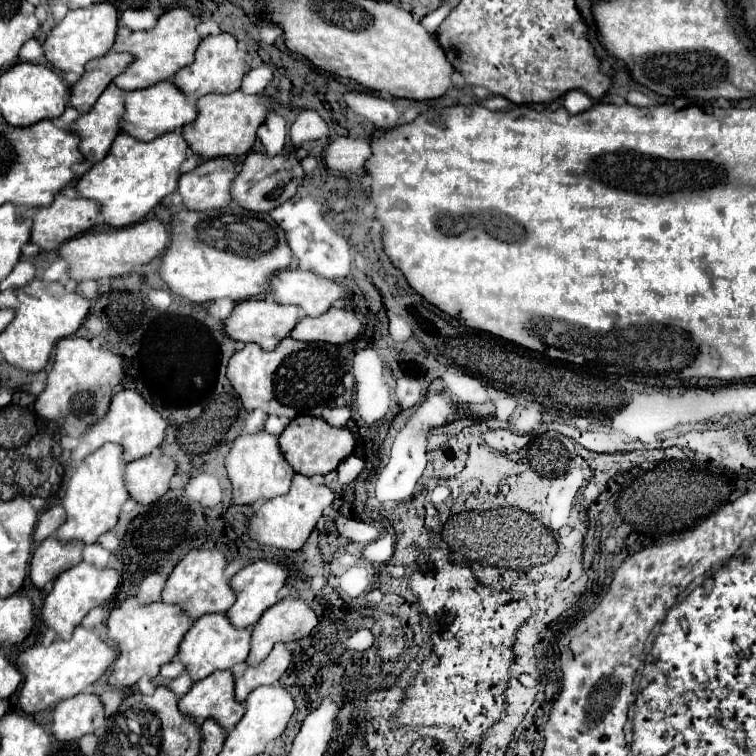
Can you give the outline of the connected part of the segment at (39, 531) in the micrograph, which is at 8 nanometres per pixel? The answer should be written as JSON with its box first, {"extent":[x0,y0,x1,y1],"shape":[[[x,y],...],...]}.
{"extent":[35,505,65,543],"shape":[[[53,505],[49,507],[45,513],[39,515],[39,521],[37,521],[37,529],[35,529],[35,543],[41,543],[43,539],[51,537],[57,533],[57,529],[65,523],[65,509],[61,505]]]}

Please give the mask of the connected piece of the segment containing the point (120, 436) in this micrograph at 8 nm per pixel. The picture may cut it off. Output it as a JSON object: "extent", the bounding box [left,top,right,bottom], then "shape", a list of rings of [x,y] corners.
{"extent":[71,389,169,463],"shape":[[[121,389],[119,393],[113,395],[111,399],[111,407],[109,413],[105,415],[105,419],[101,419],[99,423],[95,423],[93,427],[89,427],[89,431],[85,431],[85,435],[81,437],[81,443],[73,449],[71,459],[77,463],[81,459],[85,459],[89,453],[93,453],[95,449],[99,449],[105,443],[119,443],[125,447],[125,461],[135,461],[143,455],[149,455],[153,449],[157,449],[167,433],[169,421],[151,405],[143,399],[141,393],[131,391],[131,389]]]}

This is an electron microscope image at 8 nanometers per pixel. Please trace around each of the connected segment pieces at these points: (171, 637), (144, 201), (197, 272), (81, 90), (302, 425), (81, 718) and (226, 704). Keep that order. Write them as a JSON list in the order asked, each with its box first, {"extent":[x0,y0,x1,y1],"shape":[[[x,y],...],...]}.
[{"extent":[107,597,193,687],"shape":[[[127,597],[111,611],[107,619],[107,635],[117,643],[119,649],[109,683],[115,687],[131,687],[143,675],[151,679],[157,677],[161,665],[169,663],[177,655],[181,639],[191,625],[193,619],[189,619],[189,615],[185,615],[185,611],[181,611],[181,607],[177,605],[169,605],[163,601],[143,605],[137,601],[137,597]]]},{"extent":[77,131,189,225],"shape":[[[179,131],[163,133],[153,141],[139,141],[127,133],[119,133],[109,155],[77,181],[77,191],[81,197],[93,199],[101,205],[107,225],[133,225],[177,189],[179,167],[187,159],[187,151],[189,143]]]},{"extent":[161,203,293,303],"shape":[[[229,203],[225,209],[209,211],[181,211],[173,217],[171,245],[161,261],[161,279],[171,287],[173,293],[185,297],[191,303],[205,303],[229,297],[233,301],[245,301],[257,297],[269,289],[269,279],[277,271],[289,269],[293,251],[287,245],[285,231],[267,215],[241,209],[237,203]]]},{"extent":[71,51,133,113],"shape":[[[109,51],[107,55],[89,61],[85,67],[85,75],[73,85],[71,91],[73,107],[87,113],[95,105],[97,97],[107,89],[107,85],[117,75],[121,75],[121,71],[125,71],[131,63],[133,63],[131,53],[115,53],[115,51]]]},{"extent":[279,415,355,477],"shape":[[[303,415],[293,419],[285,431],[279,437],[279,447],[283,457],[289,461],[289,465],[307,477],[311,475],[327,475],[339,467],[343,459],[347,459],[355,451],[355,437],[347,427],[333,427],[321,417]]]},{"extent":[53,693,105,741],"shape":[[[79,693],[55,707],[53,735],[59,741],[75,741],[93,733],[105,723],[105,709],[99,695]]]},{"extent":[179,671,245,731],"shape":[[[215,671],[209,679],[195,683],[191,691],[181,697],[179,709],[197,721],[213,717],[221,721],[227,731],[231,731],[245,713],[243,703],[235,699],[235,679],[231,671]]]}]

